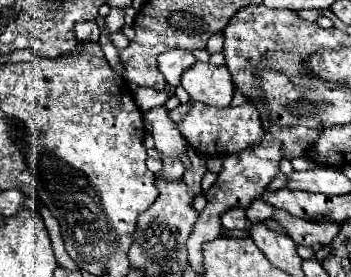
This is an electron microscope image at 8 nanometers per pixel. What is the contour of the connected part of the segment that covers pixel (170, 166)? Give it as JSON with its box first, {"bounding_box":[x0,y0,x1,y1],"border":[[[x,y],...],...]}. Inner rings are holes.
{"bounding_box":[160,155,186,181],"border":[[[162,155],[162,163],[164,163],[164,167],[162,167],[160,175],[164,175],[164,179],[168,179],[168,181],[182,179],[182,175],[184,175],[186,169],[184,169],[184,165],[182,165],[180,159],[170,159],[170,157]]]}

